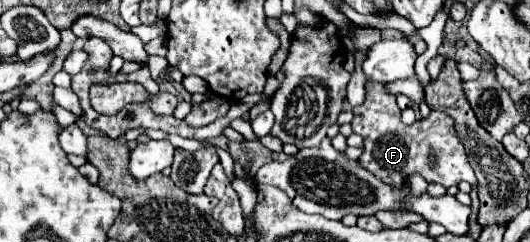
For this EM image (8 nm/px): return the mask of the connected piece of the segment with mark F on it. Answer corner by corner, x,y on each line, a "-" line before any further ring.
367,82
365,84
365,102
363,106
359,108
353,108
353,122
351,122
351,128
355,134
363,136
363,144
365,144
365,152
361,154
359,158
359,164
363,164
363,168
367,168
369,172
373,172
375,176
379,176
385,184
391,184
391,186
403,186
407,182
407,178
415,172
419,172
427,182
439,182
443,184
445,188
449,186
457,186
461,180
467,180
471,186
477,184
475,180
475,174
473,174
473,168
467,160
467,152
465,152
465,146
463,142
459,140
457,132
455,132
455,124
453,120
443,114
443,112
431,112
431,116
427,120
421,120
413,126
405,126
401,122
401,110
395,102
395,96
389,94
383,84
375,84
375,82

